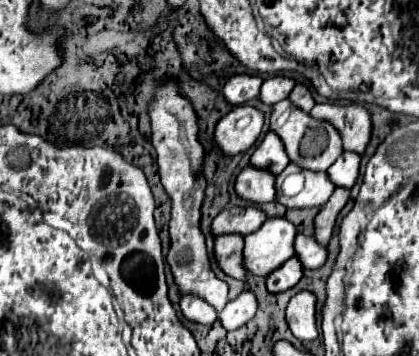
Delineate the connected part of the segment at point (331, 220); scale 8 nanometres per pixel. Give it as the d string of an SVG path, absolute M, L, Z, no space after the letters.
M335 189L333 195L329 197L329 201L321 207L321 211L317 213L313 225L315 225L315 241L319 245L327 245L335 227L335 219L339 215L339 211L345 207L345 203L349 201L349 189Z

